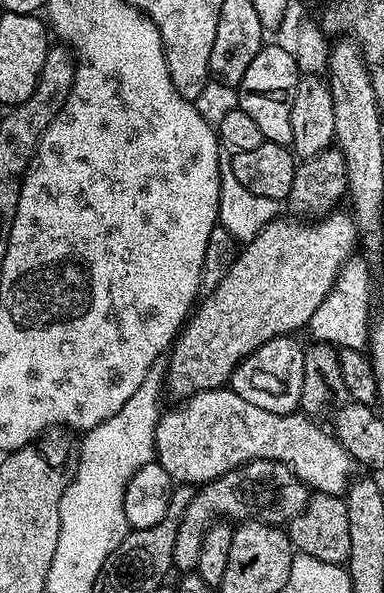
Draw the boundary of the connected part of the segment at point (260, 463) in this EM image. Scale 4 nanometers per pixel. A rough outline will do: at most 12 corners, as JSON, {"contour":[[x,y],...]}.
{"contour":[[251,460],[196,491],[173,565],[194,569],[217,518],[283,526],[307,505],[295,471]]}

